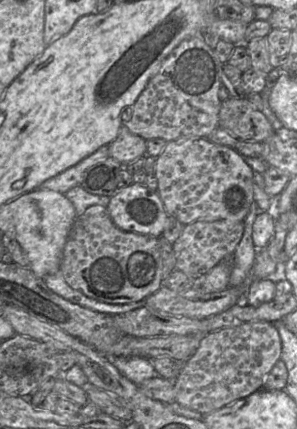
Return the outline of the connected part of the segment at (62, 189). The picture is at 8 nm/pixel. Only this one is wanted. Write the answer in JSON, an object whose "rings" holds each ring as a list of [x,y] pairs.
{"rings":[[[109,145],[99,147],[94,153],[58,175],[44,181],[38,188],[65,194],[71,188],[80,185],[84,172],[98,161],[109,156]]]}

